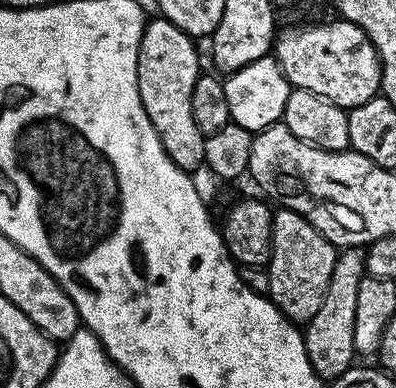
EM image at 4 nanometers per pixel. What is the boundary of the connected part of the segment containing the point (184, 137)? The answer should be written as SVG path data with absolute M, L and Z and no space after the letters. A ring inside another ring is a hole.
M155 17L143 28L137 61L137 98L141 105L145 105L145 113L149 113L149 121L153 121L153 129L157 129L165 153L169 153L171 160L188 173L202 168L205 157L205 136L201 129L197 129L197 121L193 121L193 85L201 74L195 43L196 40L177 29L177 25Z

